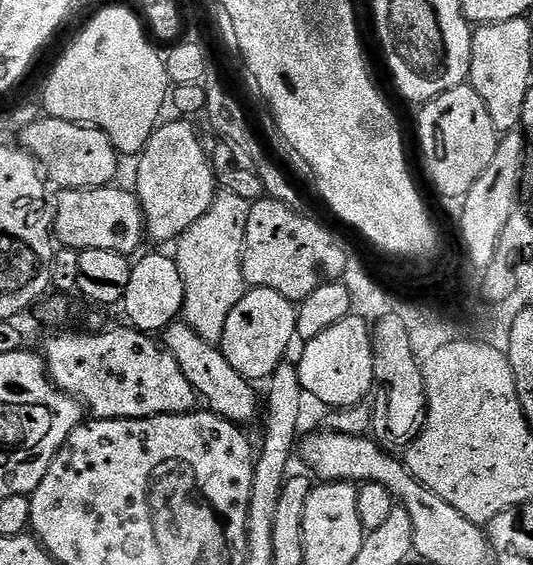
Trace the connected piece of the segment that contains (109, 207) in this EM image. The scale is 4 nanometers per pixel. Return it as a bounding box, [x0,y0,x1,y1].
[54,186,145,254]

